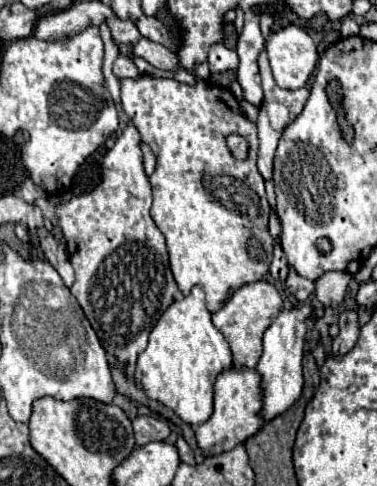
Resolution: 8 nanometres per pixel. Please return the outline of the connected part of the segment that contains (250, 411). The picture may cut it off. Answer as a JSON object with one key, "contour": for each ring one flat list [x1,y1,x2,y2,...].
{"contour":[[227,369,215,381,215,407,213,415,195,429,195,439,199,449,205,457,219,455,231,451,235,445,243,443,245,439,253,437,261,427,263,421,257,417,261,409,261,377,253,369]]}

